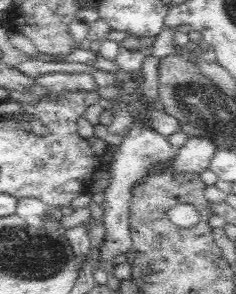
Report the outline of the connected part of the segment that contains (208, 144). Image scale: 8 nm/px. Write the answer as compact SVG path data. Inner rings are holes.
M187 138L187 141L177 150L176 156L169 169L175 176L182 177L183 174L200 173L210 166L216 148L209 138Z

